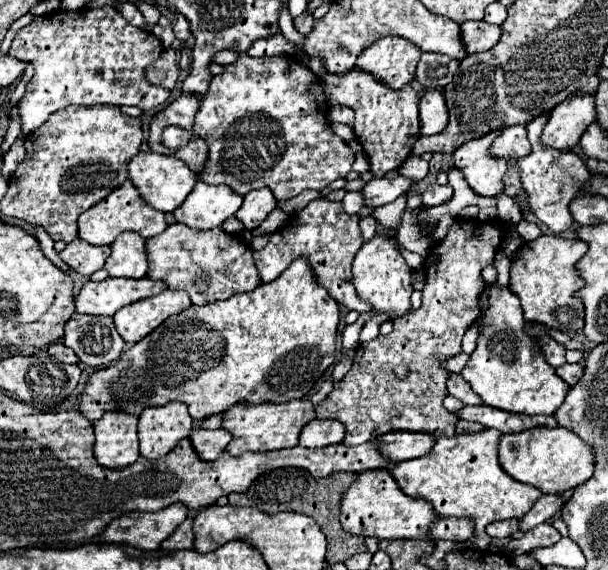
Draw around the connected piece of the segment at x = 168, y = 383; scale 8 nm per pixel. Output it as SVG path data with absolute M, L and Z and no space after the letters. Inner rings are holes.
M299 257L275 281L261 283L255 287L255 291L233 295L231 299L213 301L207 305L189 305L185 311L171 315L145 339L123 351L113 365L91 375L79 409L87 419L97 421L109 409L139 415L145 407L151 405L183 401L187 403L189 415L193 419L205 419L229 409L239 401L283 403L301 399L335 361L339 315L339 303L331 299L325 287L317 283L309 261Z

